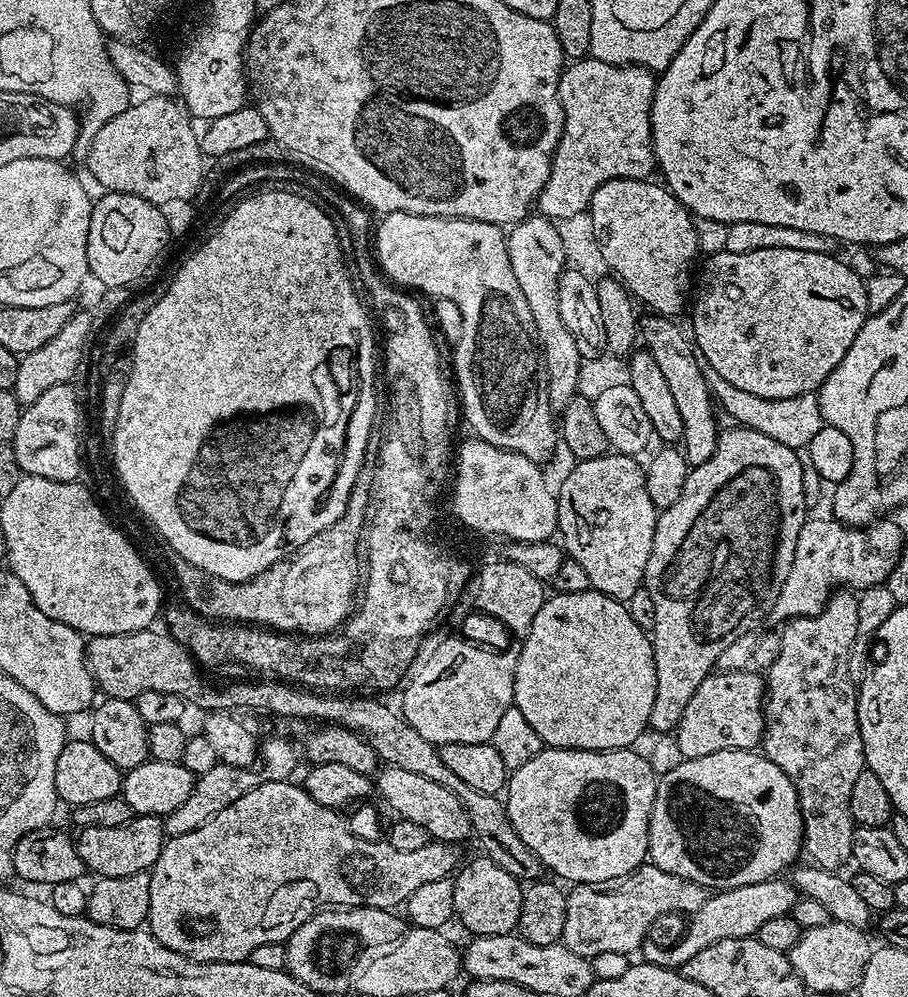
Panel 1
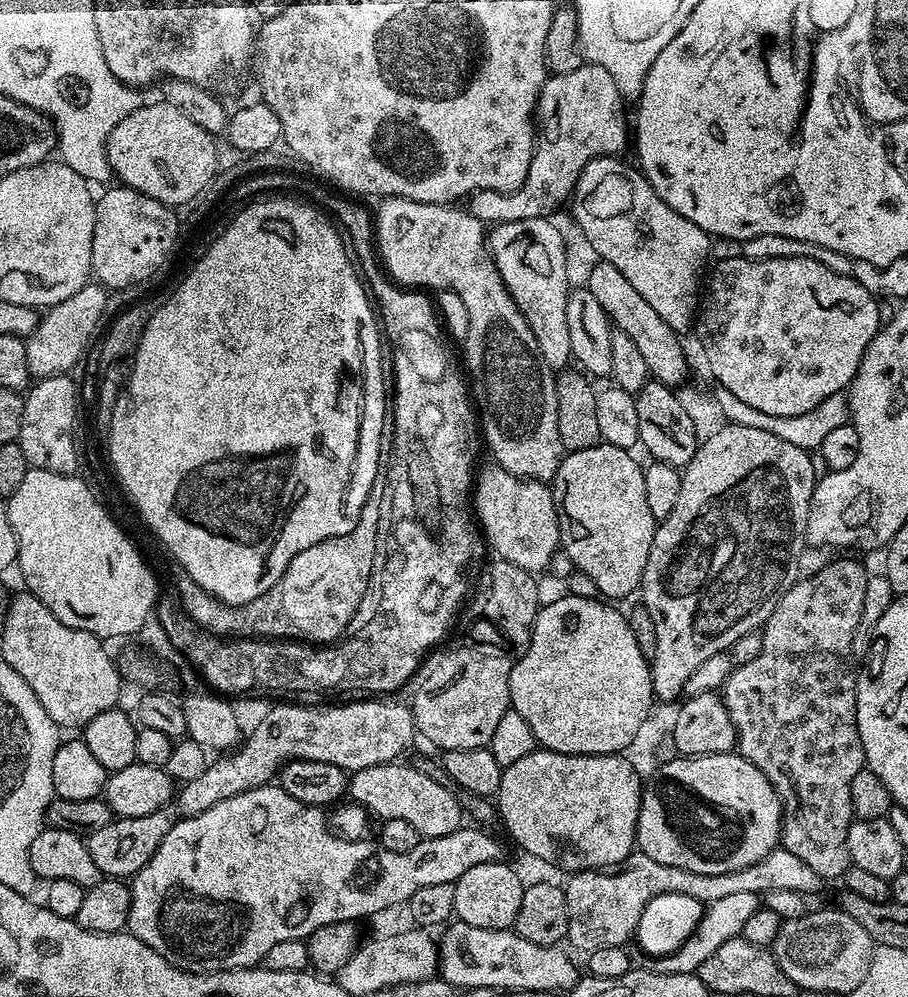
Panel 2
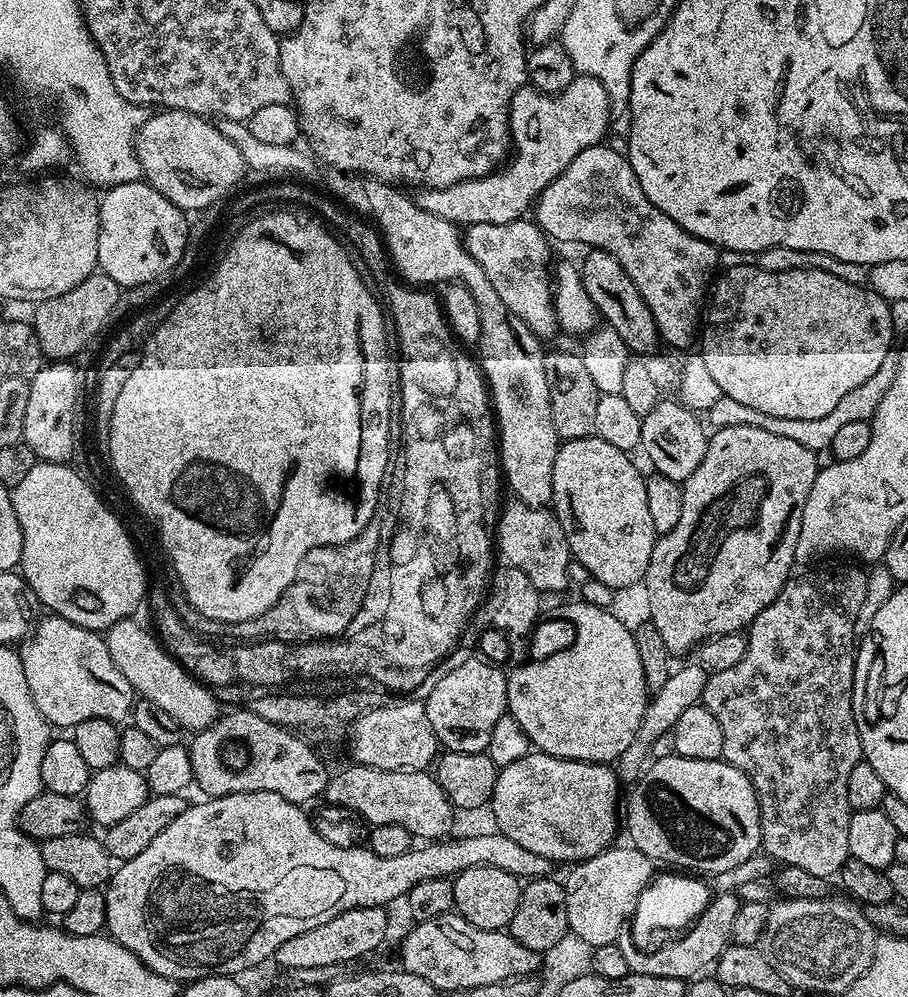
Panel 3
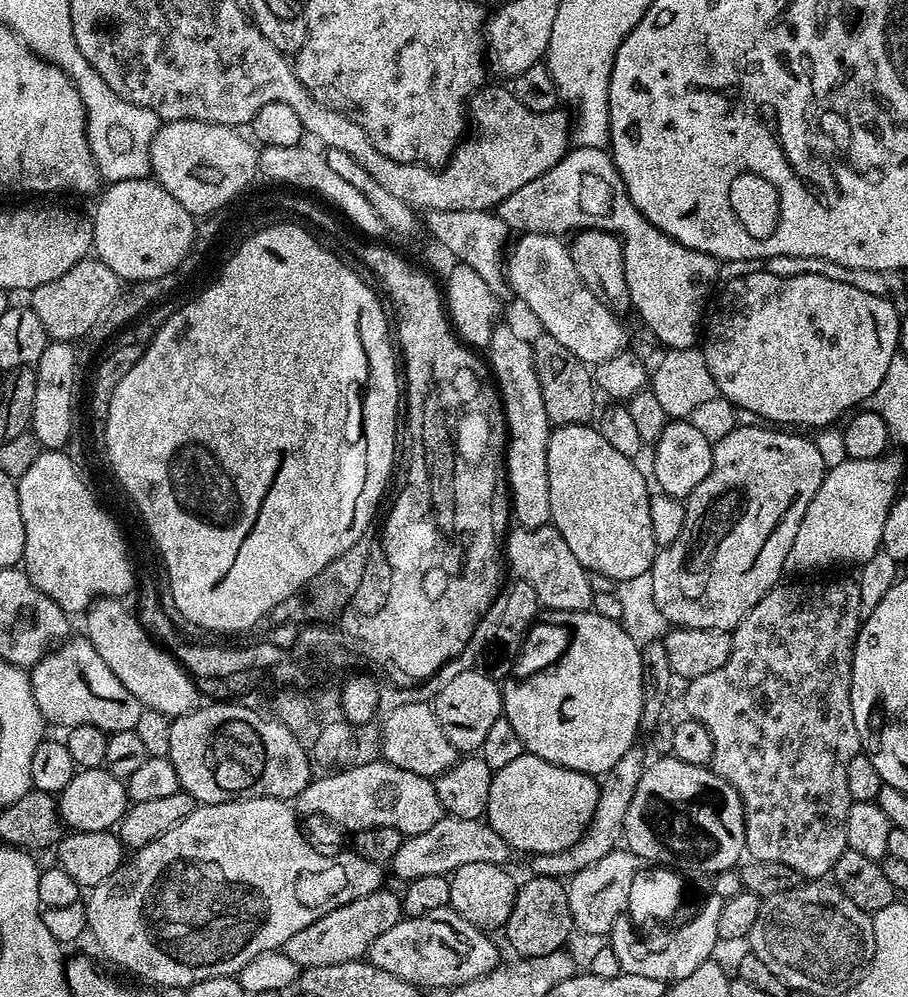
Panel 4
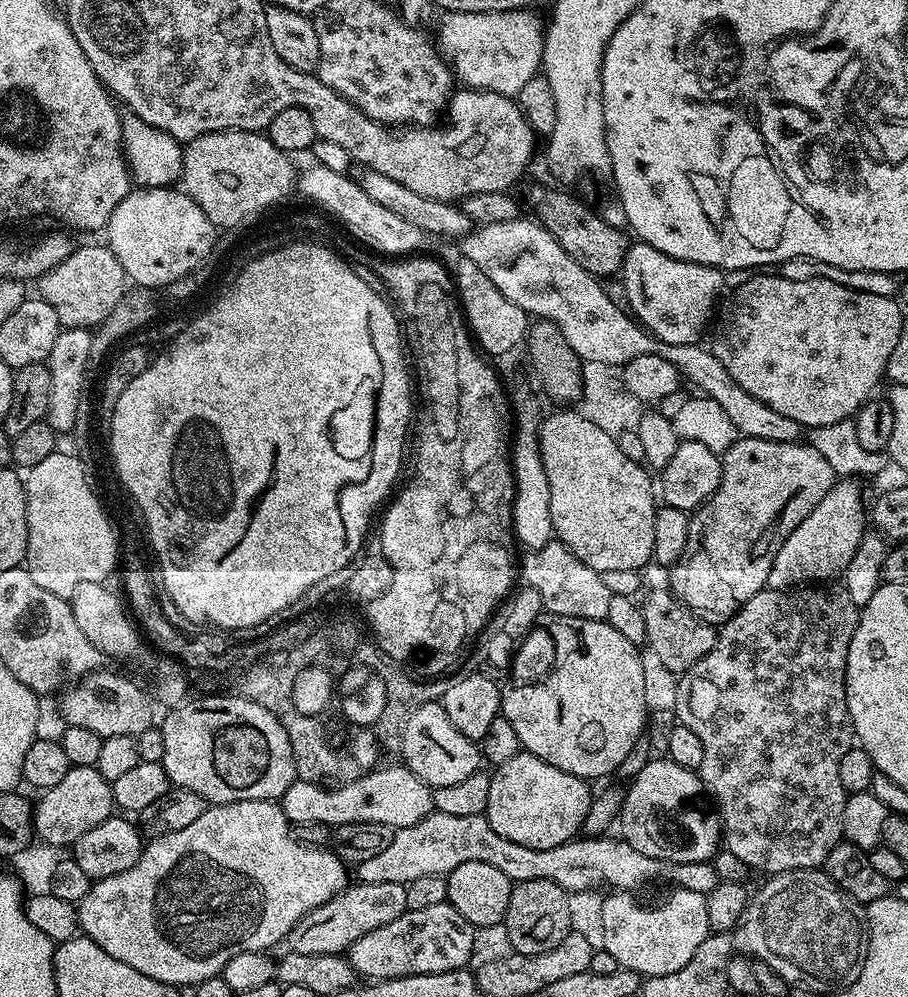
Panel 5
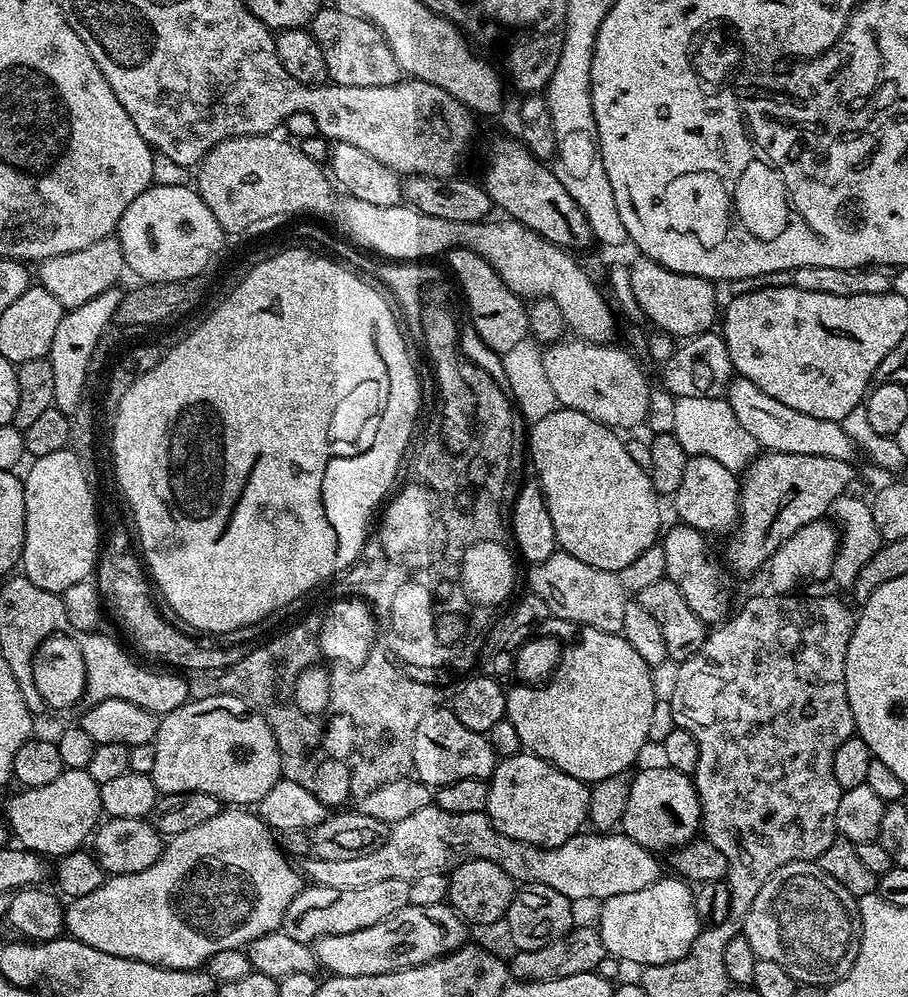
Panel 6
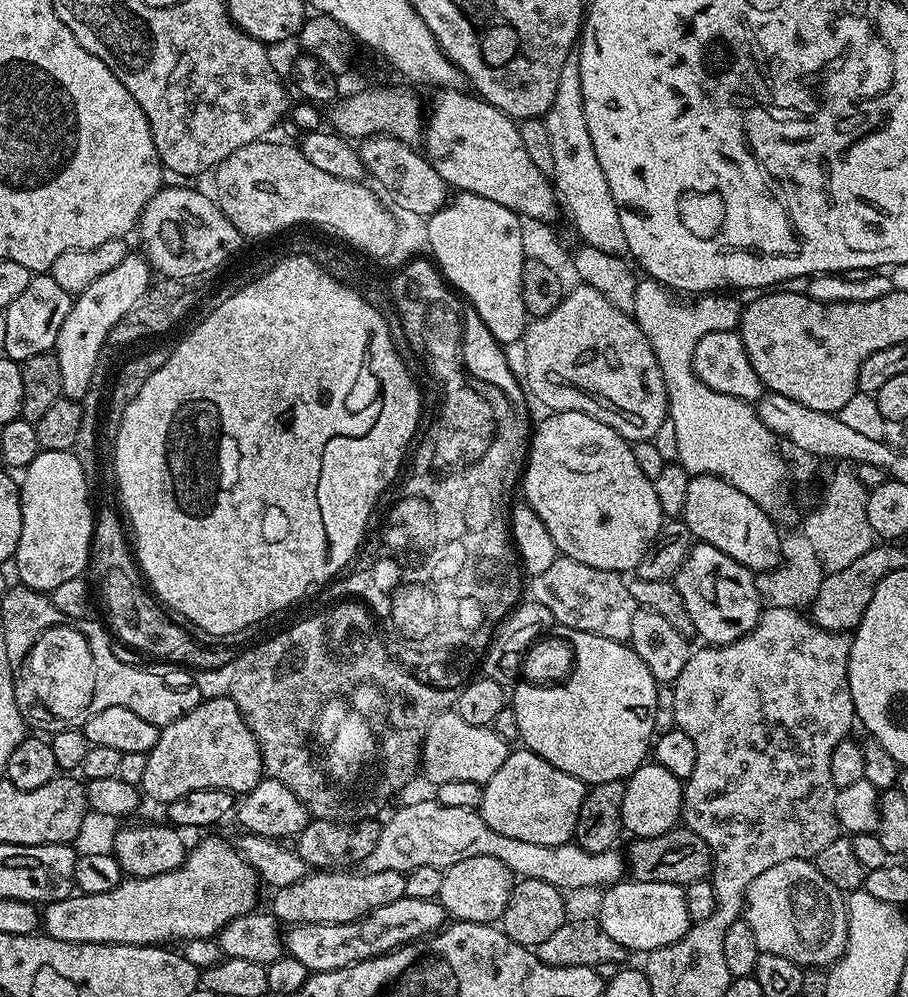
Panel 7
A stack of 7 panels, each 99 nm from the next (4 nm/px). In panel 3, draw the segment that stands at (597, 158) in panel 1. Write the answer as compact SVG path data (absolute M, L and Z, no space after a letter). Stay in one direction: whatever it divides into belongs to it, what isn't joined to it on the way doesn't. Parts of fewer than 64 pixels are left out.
M577 75L566 90L549 96L525 86L518 89L508 107L508 125L512 131L510 159L489 176L458 182L449 188L426 188L415 193L422 210L446 218L446 222L467 226L478 222L514 222L533 207L536 197L590 146L601 143L608 132L610 105L608 95L593 76Z

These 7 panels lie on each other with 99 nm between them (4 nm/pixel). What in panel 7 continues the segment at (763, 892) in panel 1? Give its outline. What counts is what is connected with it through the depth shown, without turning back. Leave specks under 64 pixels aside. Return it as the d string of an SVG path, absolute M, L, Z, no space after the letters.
M625 878L619 884L603 889L598 923L614 942L632 954L647 954L662 946L670 946L678 942L690 926L684 888L670 882L638 882Z

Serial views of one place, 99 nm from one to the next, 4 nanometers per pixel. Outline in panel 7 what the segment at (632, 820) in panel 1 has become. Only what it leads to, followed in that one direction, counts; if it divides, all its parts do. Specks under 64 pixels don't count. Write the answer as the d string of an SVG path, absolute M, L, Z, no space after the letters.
M520 746L509 751L506 762L498 766L494 778L484 785L482 802L478 809L480 817L490 826L490 830L498 830L498 834L506 834L506 838L518 838L522 842L538 842L538 846L558 846L569 843L575 837L575 826L579 811L582 809L586 786L578 778L558 770L558 766L550 766L538 754Z

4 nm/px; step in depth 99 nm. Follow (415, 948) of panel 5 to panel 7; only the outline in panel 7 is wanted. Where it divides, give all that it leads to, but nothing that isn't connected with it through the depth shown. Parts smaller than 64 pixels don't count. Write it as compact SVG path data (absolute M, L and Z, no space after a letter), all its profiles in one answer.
M403 896L390 906L378 906L360 920L341 924L294 924L287 929L282 944L287 955L298 958L309 973L349 968L363 960L392 952L413 940L422 940L445 927L446 913L439 899L423 900Z

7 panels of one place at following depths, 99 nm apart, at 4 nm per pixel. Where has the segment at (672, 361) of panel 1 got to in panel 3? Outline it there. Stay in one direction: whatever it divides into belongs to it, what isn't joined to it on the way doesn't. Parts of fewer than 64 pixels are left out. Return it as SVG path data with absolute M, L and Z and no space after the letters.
M592 250L578 269L582 286L596 307L599 319L607 327L614 329L618 338L622 338L622 342L626 342L629 353L655 353L661 339L658 326L654 322L654 314L650 314L650 306L646 306L642 294L638 294L638 286L630 282L630 274L622 270L622 262L618 262L618 258L608 252Z

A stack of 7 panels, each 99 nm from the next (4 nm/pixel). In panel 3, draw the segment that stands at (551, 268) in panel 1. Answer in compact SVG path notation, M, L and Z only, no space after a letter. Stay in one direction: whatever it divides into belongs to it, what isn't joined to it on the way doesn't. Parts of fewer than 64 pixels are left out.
M521 218L514 222L469 224L463 229L462 235L470 258L474 258L474 262L478 262L478 266L482 266L482 270L486 270L486 278L490 278L490 286L494 286L498 298L502 298L502 302L506 302L506 310L510 310L510 314L522 318L522 322L526 322L526 326L541 342L548 342L552 335L557 334L558 325L553 304L553 281L550 279L550 264L548 266L550 241L545 236L544 231L531 219Z

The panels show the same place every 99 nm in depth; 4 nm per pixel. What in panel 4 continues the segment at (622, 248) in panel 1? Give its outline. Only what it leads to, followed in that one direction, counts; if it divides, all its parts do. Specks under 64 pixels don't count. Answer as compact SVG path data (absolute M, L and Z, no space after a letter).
M573 147L556 165L546 170L546 174L534 178L534 182L522 186L522 190L510 194L500 205L498 214L509 230L516 234L542 234L564 238L569 234L584 232L588 228L614 233L620 237L624 247L626 286L630 286L635 315L640 315L641 322L664 343L665 349L691 348L701 339L702 321L706 316L704 303L707 302L708 295L710 300L717 287L719 263L710 254L682 246L642 215L638 206L630 202L630 194L618 174L616 163L605 149Z

